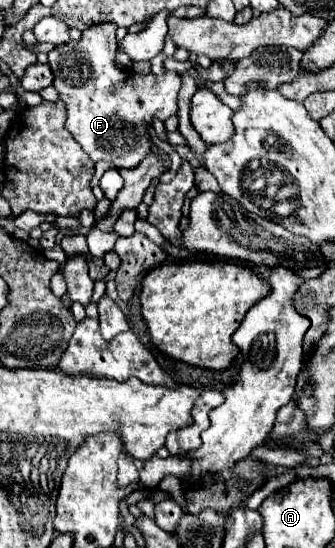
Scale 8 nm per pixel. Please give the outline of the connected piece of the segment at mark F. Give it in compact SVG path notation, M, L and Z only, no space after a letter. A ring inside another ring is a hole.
M97 23L83 31L81 41L71 41L67 45L59 45L55 51L49 53L49 65L55 73L53 87L59 91L61 101L67 103L67 121L65 127L75 137L75 141L89 153L89 157L97 161L109 161L115 167L137 167L151 145L147 141L145 125L151 123L151 117L159 117L165 121L167 117L177 113L177 93L181 89L181 77L177 73L165 73L161 77L155 75L137 75L131 69L117 69L115 67L115 53L117 53L117 39L115 39L117 25L115 23Z

